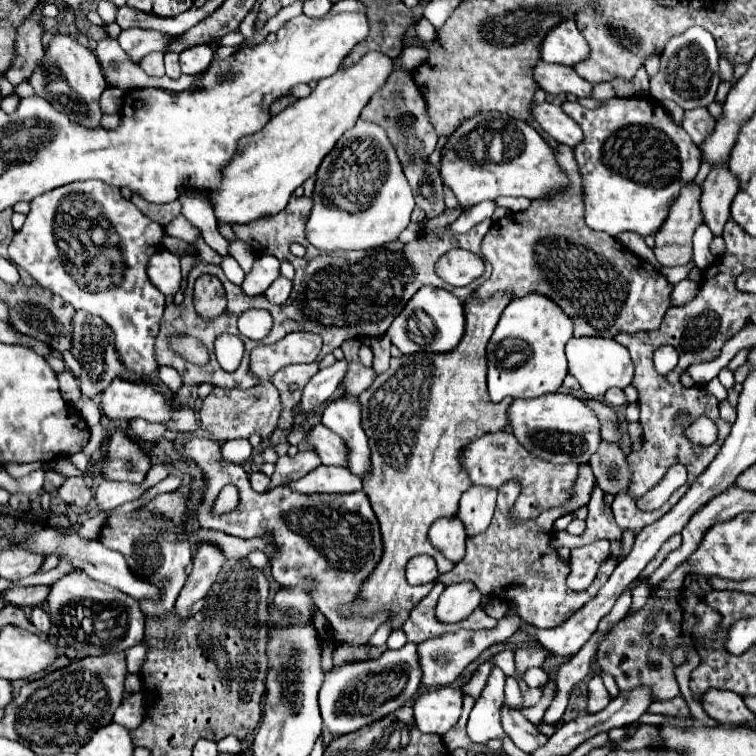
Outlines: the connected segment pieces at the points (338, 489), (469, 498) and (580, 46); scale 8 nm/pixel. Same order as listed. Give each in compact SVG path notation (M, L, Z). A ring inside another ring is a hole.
M320 465L288 487L300 493L354 493L362 489L362 479L352 475L346 467Z
M472 485L462 495L456 517L460 517L470 537L482 533L490 525L490 519L494 515L494 505L496 505L496 489L492 487Z
M574 19L562 21L546 35L542 43L542 59L546 63L574 67L580 61L586 61L588 53L590 53L588 43L584 41L584 35L578 31Z

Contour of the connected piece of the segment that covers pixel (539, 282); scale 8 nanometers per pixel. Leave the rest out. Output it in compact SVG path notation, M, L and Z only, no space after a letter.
M560 145L554 153L570 177L570 187L556 199L532 201L526 211L494 221L482 241L482 257L492 263L492 275L480 285L476 299L484 301L500 291L510 293L512 299L528 293L546 295L574 321L574 337L614 337L616 333L658 329L664 313L672 307L672 285L646 259L634 257L616 237L588 229L584 223L584 185L574 151Z

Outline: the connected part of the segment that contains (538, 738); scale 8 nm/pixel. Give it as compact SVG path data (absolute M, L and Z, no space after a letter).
M502 707L502 727L514 741L514 745L524 753L532 753L532 749L538 749L548 741L548 737L542 735L534 723L530 723L520 711L510 707Z

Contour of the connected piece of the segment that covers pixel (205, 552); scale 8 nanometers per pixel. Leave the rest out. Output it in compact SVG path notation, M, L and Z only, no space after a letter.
M202 543L198 547L196 559L194 559L194 569L174 605L174 613L180 617L180 625L184 625L184 621L190 617L190 607L198 599L206 597L208 589L214 585L220 569L222 569L224 561L226 561L226 557L216 545Z

